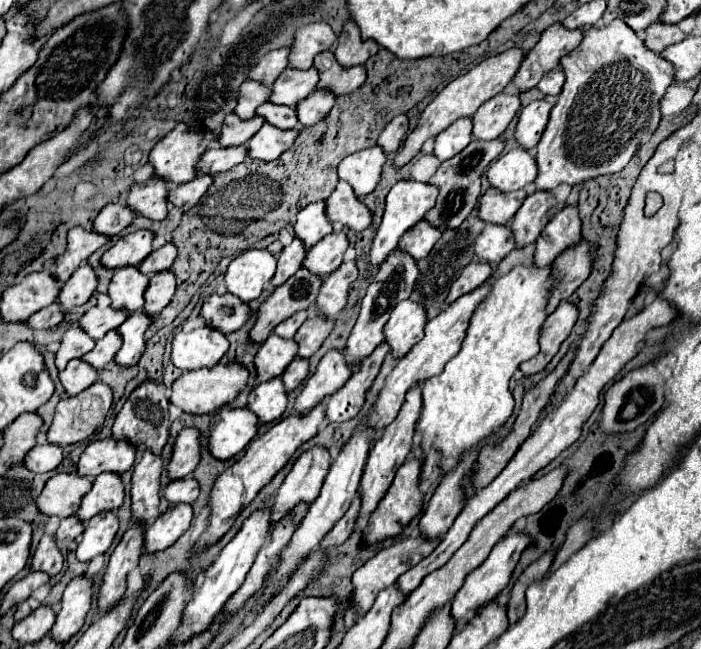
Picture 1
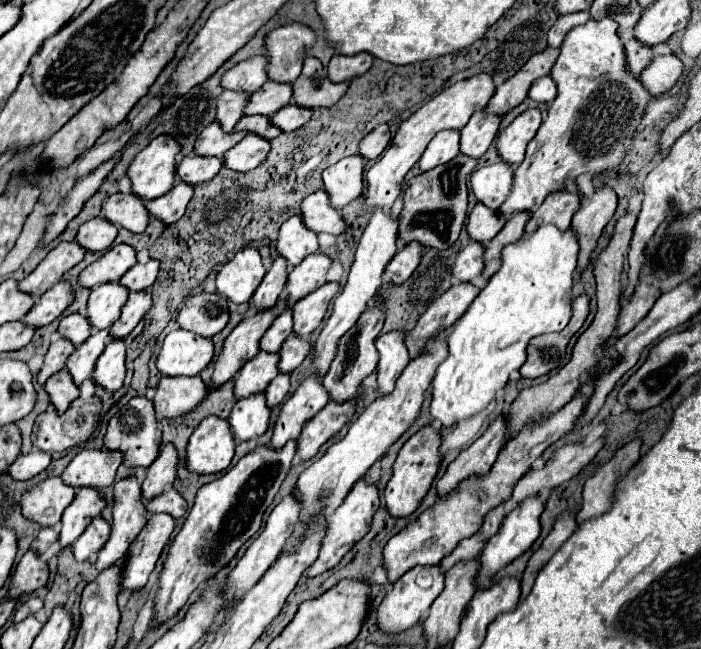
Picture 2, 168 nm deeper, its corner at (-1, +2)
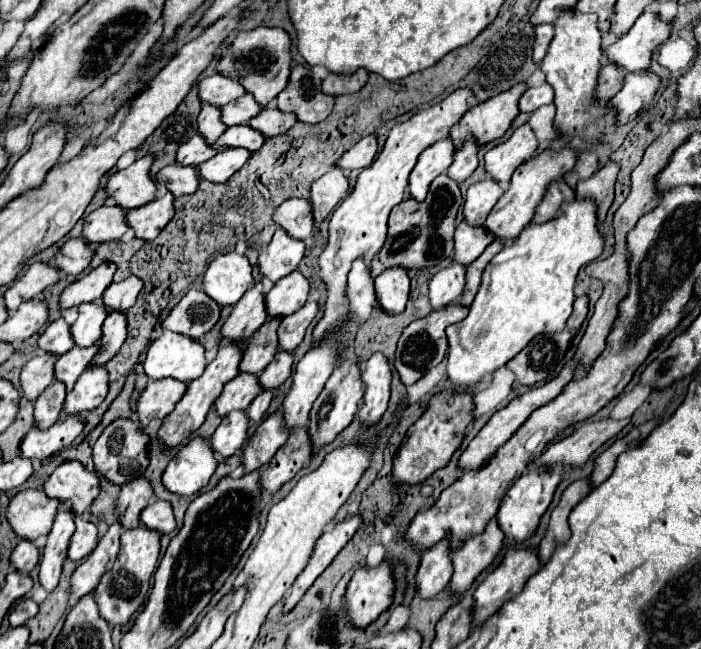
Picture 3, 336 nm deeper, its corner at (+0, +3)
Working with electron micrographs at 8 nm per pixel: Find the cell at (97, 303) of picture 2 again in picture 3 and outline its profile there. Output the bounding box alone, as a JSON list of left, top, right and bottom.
[70,303,108,347]

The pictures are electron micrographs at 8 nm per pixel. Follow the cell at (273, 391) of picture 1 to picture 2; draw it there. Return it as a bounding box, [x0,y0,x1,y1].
[229,392,271,442]

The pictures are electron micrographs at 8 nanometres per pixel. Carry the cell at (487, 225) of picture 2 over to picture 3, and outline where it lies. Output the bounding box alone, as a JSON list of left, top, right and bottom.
[452,223,492,267]

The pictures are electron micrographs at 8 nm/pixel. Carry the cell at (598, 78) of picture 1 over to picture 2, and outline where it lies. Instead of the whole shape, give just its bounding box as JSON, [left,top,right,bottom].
[501,18,651,216]

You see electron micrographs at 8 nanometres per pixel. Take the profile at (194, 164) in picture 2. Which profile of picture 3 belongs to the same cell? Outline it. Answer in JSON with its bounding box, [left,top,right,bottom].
[156,163,200,197]

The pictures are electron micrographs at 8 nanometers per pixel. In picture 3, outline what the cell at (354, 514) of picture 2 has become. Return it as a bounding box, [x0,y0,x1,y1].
[282,515,362,613]

